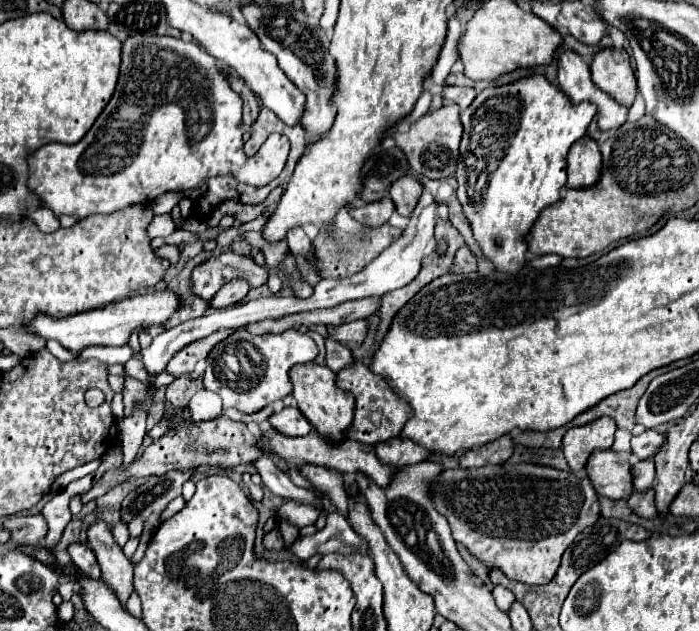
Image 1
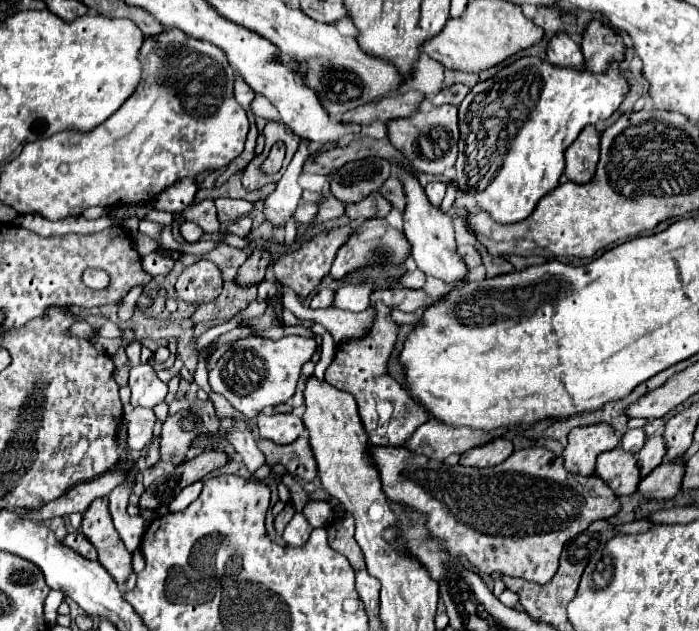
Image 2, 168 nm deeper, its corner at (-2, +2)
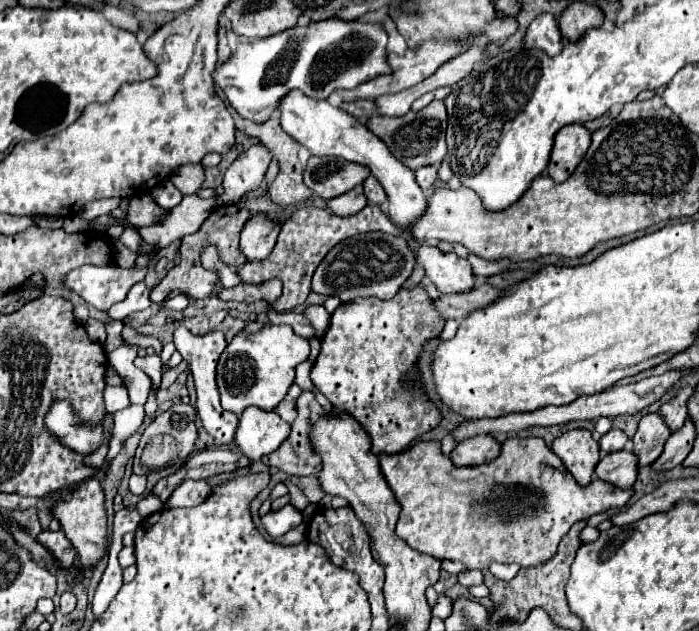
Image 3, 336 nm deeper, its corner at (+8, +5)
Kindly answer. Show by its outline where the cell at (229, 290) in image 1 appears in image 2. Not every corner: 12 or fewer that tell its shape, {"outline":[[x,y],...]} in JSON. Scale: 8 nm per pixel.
{"outline":[[255,251],[239,267],[241,289],[265,279],[269,255]]}

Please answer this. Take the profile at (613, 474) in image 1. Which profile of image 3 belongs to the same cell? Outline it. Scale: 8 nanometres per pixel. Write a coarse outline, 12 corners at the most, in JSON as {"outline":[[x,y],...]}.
{"outline":[[619,450],[601,458],[595,474],[603,482],[631,488],[637,454]]}

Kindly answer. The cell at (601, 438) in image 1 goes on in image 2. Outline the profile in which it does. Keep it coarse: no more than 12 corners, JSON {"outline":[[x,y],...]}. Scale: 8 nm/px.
{"outline":[[607,423],[571,429],[565,469],[593,475],[597,455],[619,437]]}

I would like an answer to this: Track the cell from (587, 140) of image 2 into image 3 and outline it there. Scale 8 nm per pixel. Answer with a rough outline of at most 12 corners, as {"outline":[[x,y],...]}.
{"outline":[[583,124],[555,134],[547,172],[565,182],[585,156],[591,132]]}

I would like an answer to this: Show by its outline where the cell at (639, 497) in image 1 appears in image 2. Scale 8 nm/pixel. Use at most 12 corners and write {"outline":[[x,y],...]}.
{"outline":[[683,461],[661,463],[641,479],[639,493],[655,501],[681,489]]}

